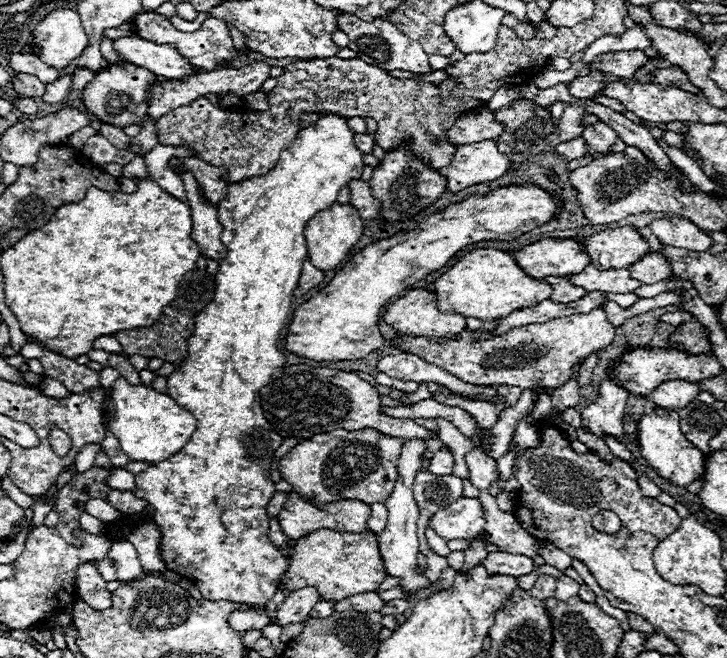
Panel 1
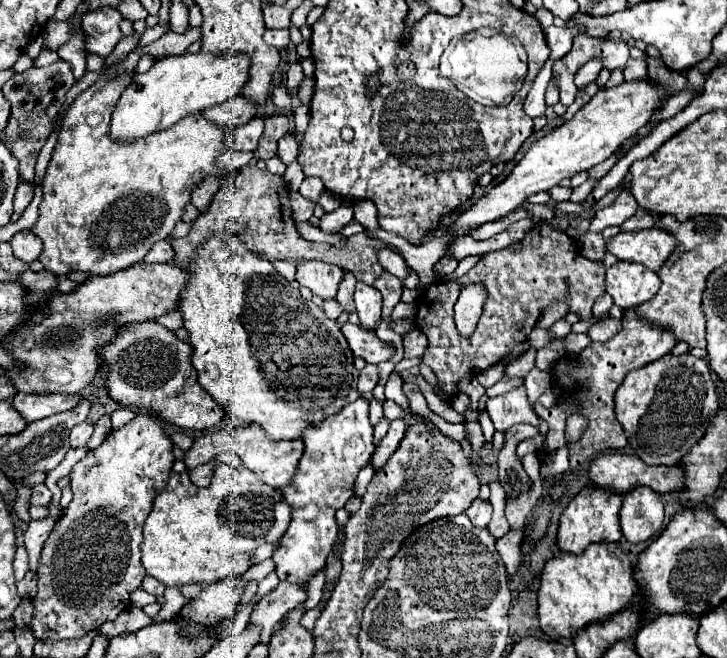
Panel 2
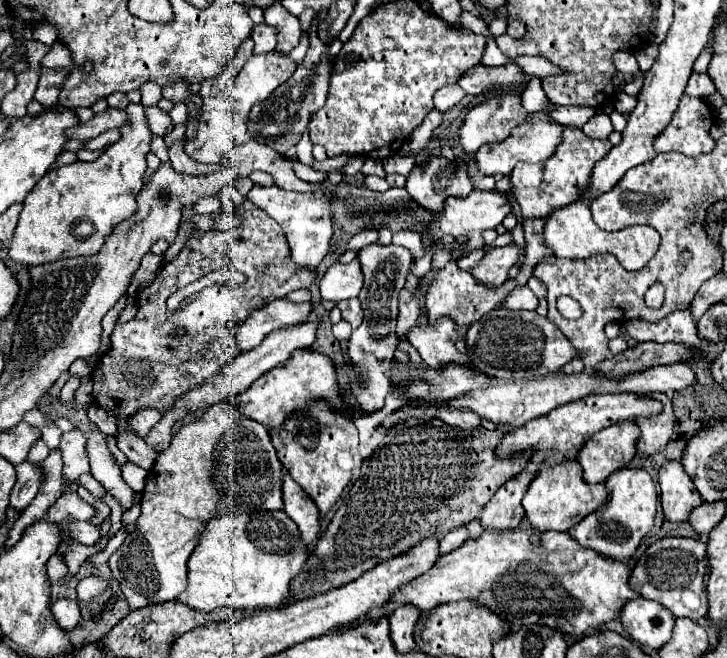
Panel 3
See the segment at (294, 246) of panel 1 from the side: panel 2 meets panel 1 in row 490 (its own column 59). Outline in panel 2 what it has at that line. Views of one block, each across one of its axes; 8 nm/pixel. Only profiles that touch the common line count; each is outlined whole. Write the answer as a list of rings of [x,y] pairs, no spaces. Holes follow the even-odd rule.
[[[118,74],[118,76],[114,76],[112,80],[98,80],[98,82],[94,82],[90,88],[86,88],[72,104],[70,104],[70,108],[68,108],[68,112],[66,112],[66,116],[64,116],[64,122],[62,122],[62,130],[60,130],[60,134],[58,134],[58,142],[56,142],[56,146],[54,146],[54,152],[52,152],[52,160],[50,160],[50,166],[48,166],[48,172],[46,172],[46,178],[44,178],[44,186],[42,186],[42,192],[44,192],[44,196],[42,196],[42,202],[40,202],[40,218],[38,218],[38,222],[36,222],[36,226],[32,228],[32,232],[42,240],[42,244],[44,244],[44,250],[42,250],[42,254],[38,256],[38,260],[44,264],[44,270],[48,270],[48,272],[54,272],[54,274],[58,274],[58,276],[62,276],[62,274],[68,274],[68,272],[72,272],[72,270],[82,270],[82,272],[92,272],[92,274],[96,274],[96,276],[108,276],[108,274],[112,274],[112,272],[118,272],[118,270],[124,270],[124,268],[130,268],[130,266],[134,266],[136,262],[140,262],[144,256],[146,256],[146,252],[158,242],[158,240],[164,240],[164,238],[168,238],[168,234],[172,232],[172,228],[174,228],[174,224],[182,218],[182,214],[184,214],[184,208],[190,204],[190,194],[192,194],[192,190],[206,178],[206,176],[216,176],[218,180],[220,178],[234,178],[234,170],[220,170],[218,166],[216,166],[216,158],[222,154],[222,152],[226,152],[226,150],[232,150],[230,148],[230,128],[220,128],[220,126],[216,126],[216,124],[212,124],[210,120],[206,120],[202,114],[190,114],[190,116],[186,116],[186,118],[182,118],[182,120],[178,120],[174,126],[170,126],[170,128],[166,128],[166,130],[160,130],[160,132],[156,132],[156,134],[150,134],[150,136],[144,136],[144,138],[136,138],[136,142],[132,140],[132,142],[116,142],[116,140],[112,140],[110,138],[110,120],[112,120],[112,110],[114,110],[114,106],[118,104],[118,100],[120,100],[120,96],[122,96],[122,92],[126,90],[126,86],[132,82],[132,74]]]

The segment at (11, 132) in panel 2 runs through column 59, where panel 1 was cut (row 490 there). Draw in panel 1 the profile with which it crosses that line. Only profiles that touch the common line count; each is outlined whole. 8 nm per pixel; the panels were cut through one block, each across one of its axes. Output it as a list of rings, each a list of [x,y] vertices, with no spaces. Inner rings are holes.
[[[92,466],[90,470],[76,474],[58,494],[58,502],[56,502],[56,512],[60,512],[60,522],[58,522],[58,530],[62,534],[62,538],[66,538],[66,542],[70,542],[72,546],[80,546],[80,540],[74,538],[74,530],[80,530],[80,514],[84,514],[84,504],[90,498],[102,498],[106,500],[108,492],[112,490],[106,484],[106,478],[110,478],[114,470],[104,470],[98,466]]]

